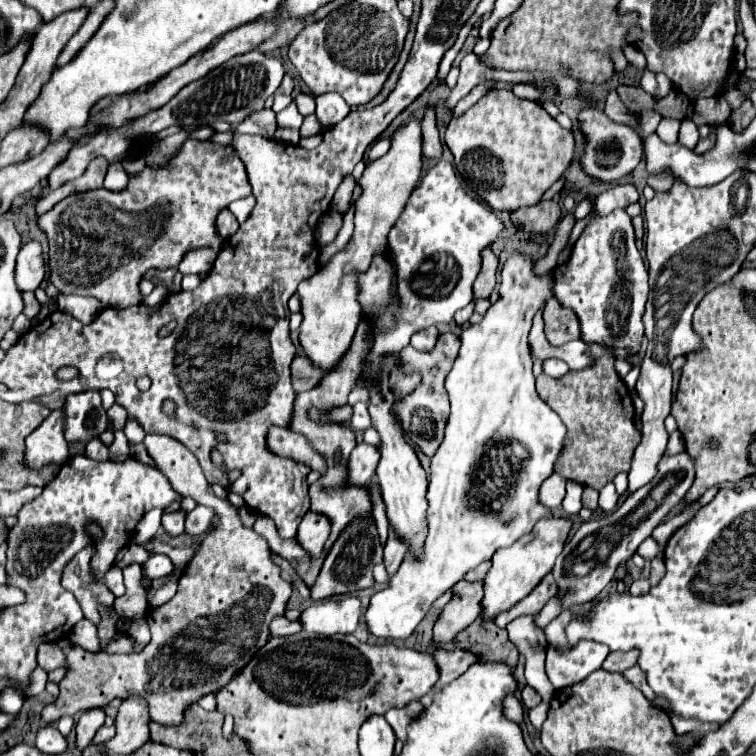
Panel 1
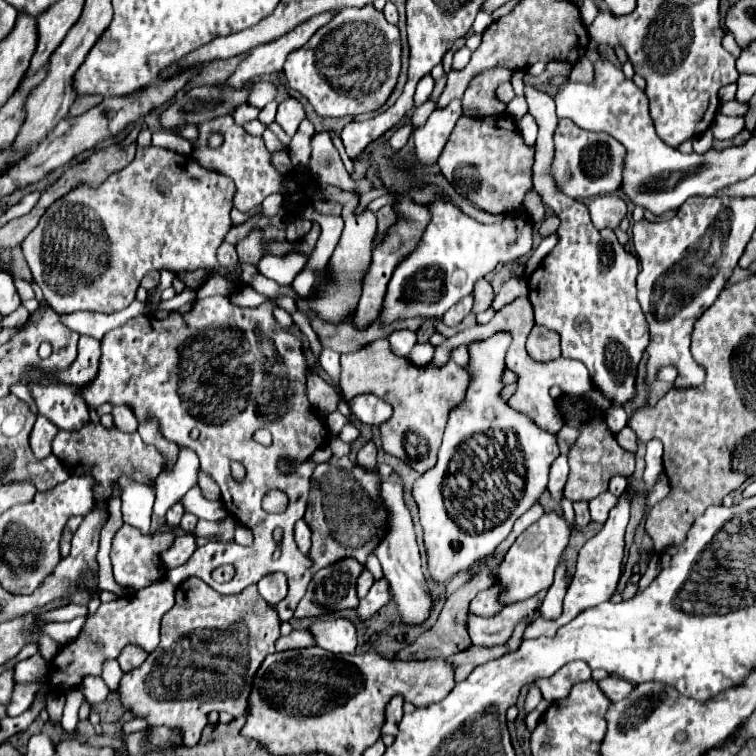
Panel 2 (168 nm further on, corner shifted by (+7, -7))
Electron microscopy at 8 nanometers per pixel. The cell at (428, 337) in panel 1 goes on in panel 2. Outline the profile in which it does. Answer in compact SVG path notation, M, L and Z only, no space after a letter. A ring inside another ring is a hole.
M400 329L400 331L394 331L390 337L390 347L392 347L392 353L394 355L400 355L400 357L406 357L410 353L410 349L416 345L416 333L414 331L406 331L406 329Z

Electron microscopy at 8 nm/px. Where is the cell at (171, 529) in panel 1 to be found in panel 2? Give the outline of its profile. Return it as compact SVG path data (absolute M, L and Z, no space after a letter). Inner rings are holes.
M182 503L172 505L172 507L168 509L168 513L166 513L166 521L168 521L168 525L170 525L170 527L178 527L182 515L184 515L184 507L182 507Z

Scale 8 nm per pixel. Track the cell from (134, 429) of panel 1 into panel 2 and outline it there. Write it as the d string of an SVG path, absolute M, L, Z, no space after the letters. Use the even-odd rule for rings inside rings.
M114 407L112 415L114 415L116 429L120 429L124 433L134 433L136 431L138 419L136 419L136 415L132 415L130 407Z

